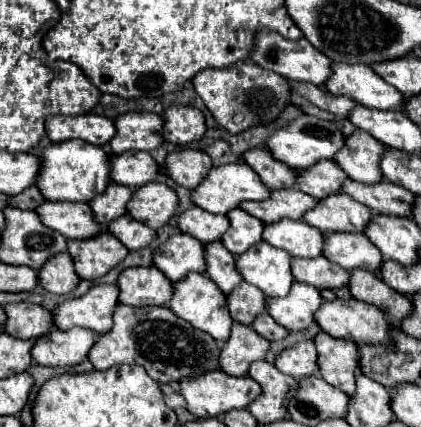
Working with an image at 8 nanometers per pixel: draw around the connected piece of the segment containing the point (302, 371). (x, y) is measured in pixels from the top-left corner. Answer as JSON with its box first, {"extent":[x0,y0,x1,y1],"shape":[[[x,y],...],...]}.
{"extent":[274,340,318,380],"shape":[[[304,340],[304,342],[298,342],[282,352],[276,354],[276,360],[274,360],[274,366],[300,380],[304,376],[310,376],[310,374],[316,374],[318,372],[318,364],[316,364],[316,346],[312,340]]]}

